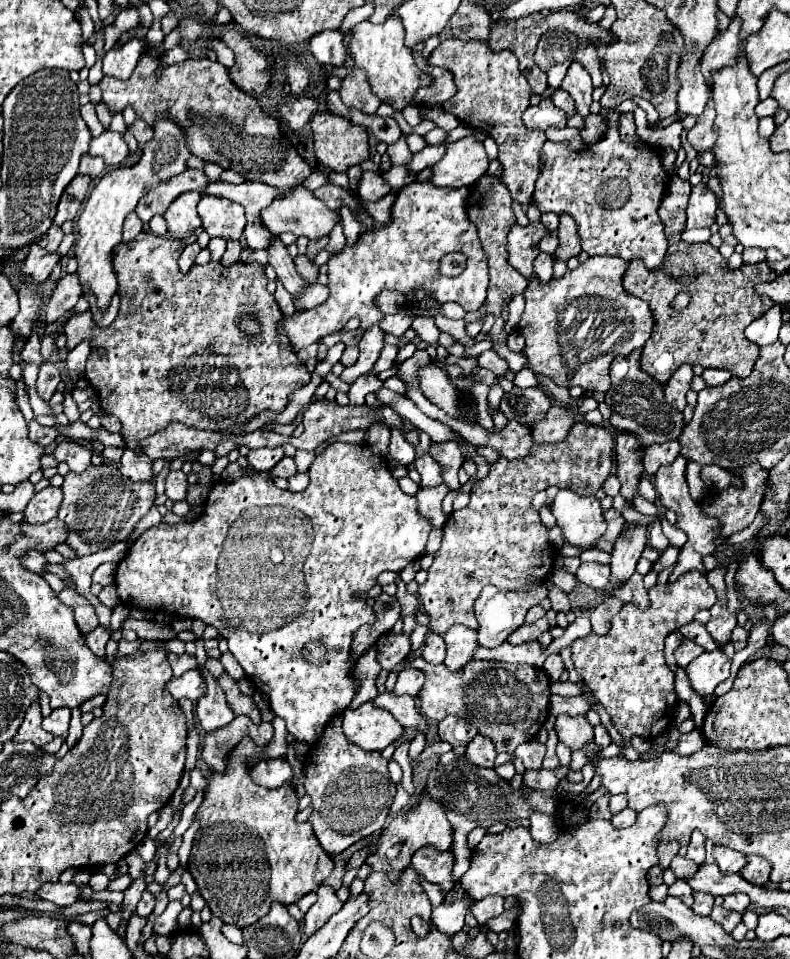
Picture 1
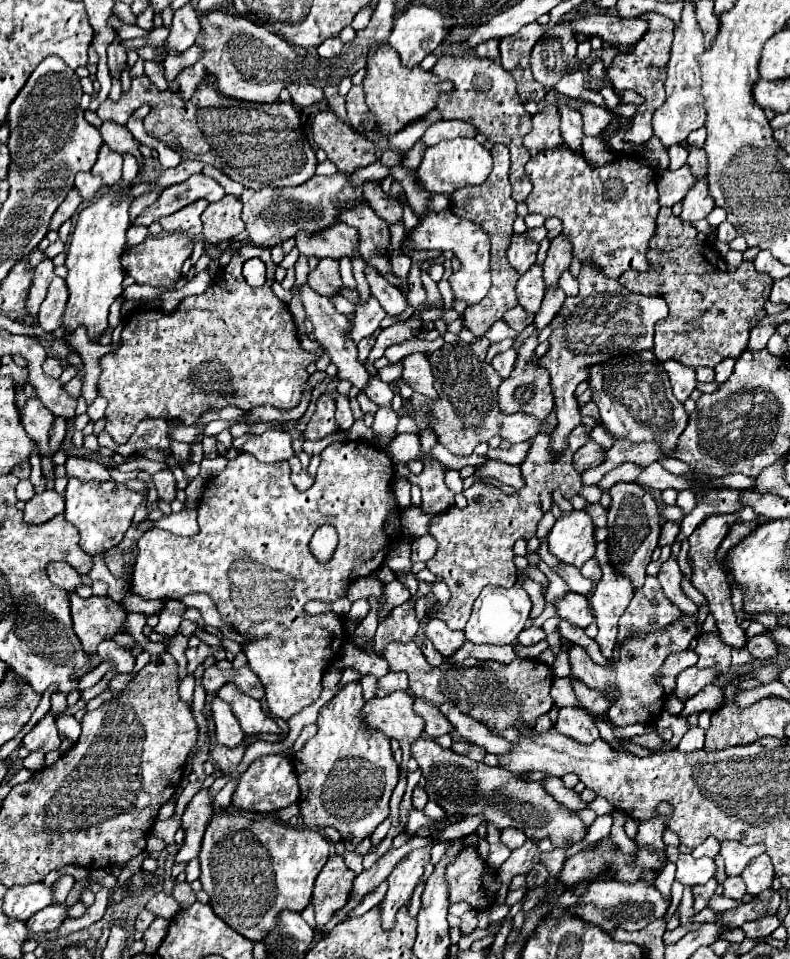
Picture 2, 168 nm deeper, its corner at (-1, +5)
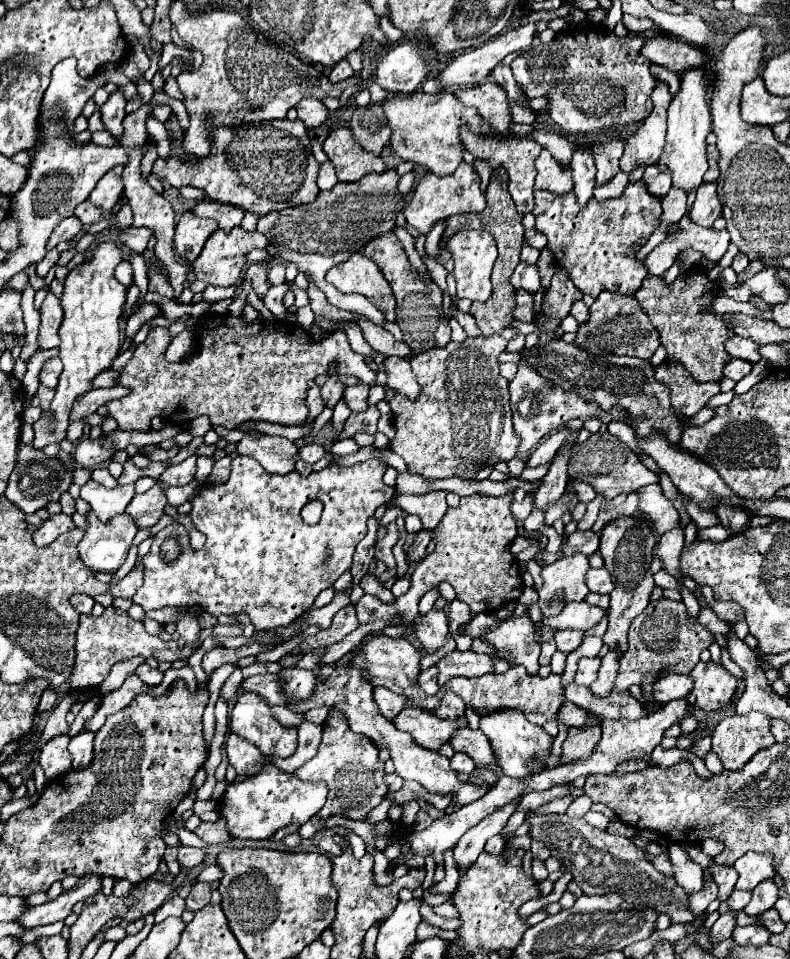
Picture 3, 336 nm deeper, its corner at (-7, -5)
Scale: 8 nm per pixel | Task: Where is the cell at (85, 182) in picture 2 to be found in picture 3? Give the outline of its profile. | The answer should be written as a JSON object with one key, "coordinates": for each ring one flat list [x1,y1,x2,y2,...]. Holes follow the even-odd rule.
{"coordinates":[[86,200,84,204,80,204,80,206,74,210,74,216,78,216,84,226,90,226,90,224,98,222,98,220,102,218,102,214,104,214,102,208,94,206,90,200]]}

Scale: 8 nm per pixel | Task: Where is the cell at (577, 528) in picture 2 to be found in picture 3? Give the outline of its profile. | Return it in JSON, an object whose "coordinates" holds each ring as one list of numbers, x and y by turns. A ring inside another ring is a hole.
{"coordinates":[[586,554,562,556,542,568,544,586,538,590,540,610,544,616,556,616,570,600,584,600,588,594,586,574,590,570]]}

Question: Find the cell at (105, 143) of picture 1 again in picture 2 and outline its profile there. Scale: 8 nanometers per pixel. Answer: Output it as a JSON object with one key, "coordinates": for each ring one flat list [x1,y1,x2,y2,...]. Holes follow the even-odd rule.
{"coordinates":[[104,144,100,148,100,152,98,152,98,160,96,160,92,172,96,176,102,176,104,186,108,186,108,188,116,186,120,182,120,178,122,178,122,156,116,154,116,152,112,152]]}

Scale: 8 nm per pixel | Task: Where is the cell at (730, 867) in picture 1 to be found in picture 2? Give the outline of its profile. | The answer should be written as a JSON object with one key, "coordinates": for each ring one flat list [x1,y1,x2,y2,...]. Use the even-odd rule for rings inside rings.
{"coordinates":[[726,840,722,842,722,858,726,862,726,874,728,876,740,876,744,872,744,868,750,864,750,860,754,860,756,856,764,854,766,848,764,844,754,844,754,846,746,846,734,840]]}

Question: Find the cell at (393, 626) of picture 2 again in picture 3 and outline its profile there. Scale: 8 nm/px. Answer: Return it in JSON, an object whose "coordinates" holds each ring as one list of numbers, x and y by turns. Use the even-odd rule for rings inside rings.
{"coordinates":[[436,588,428,590,428,592,420,598,420,614,428,614,428,612,432,610,432,606,434,606,434,602,436,602,438,596,440,596,440,592,438,592]]}

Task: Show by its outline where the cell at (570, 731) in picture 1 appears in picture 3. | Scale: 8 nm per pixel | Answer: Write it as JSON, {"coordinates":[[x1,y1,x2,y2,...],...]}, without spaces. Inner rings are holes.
{"coordinates":[[600,726,590,728,570,728,568,738,562,744,564,762,572,762,578,758,588,758,600,742]]}

